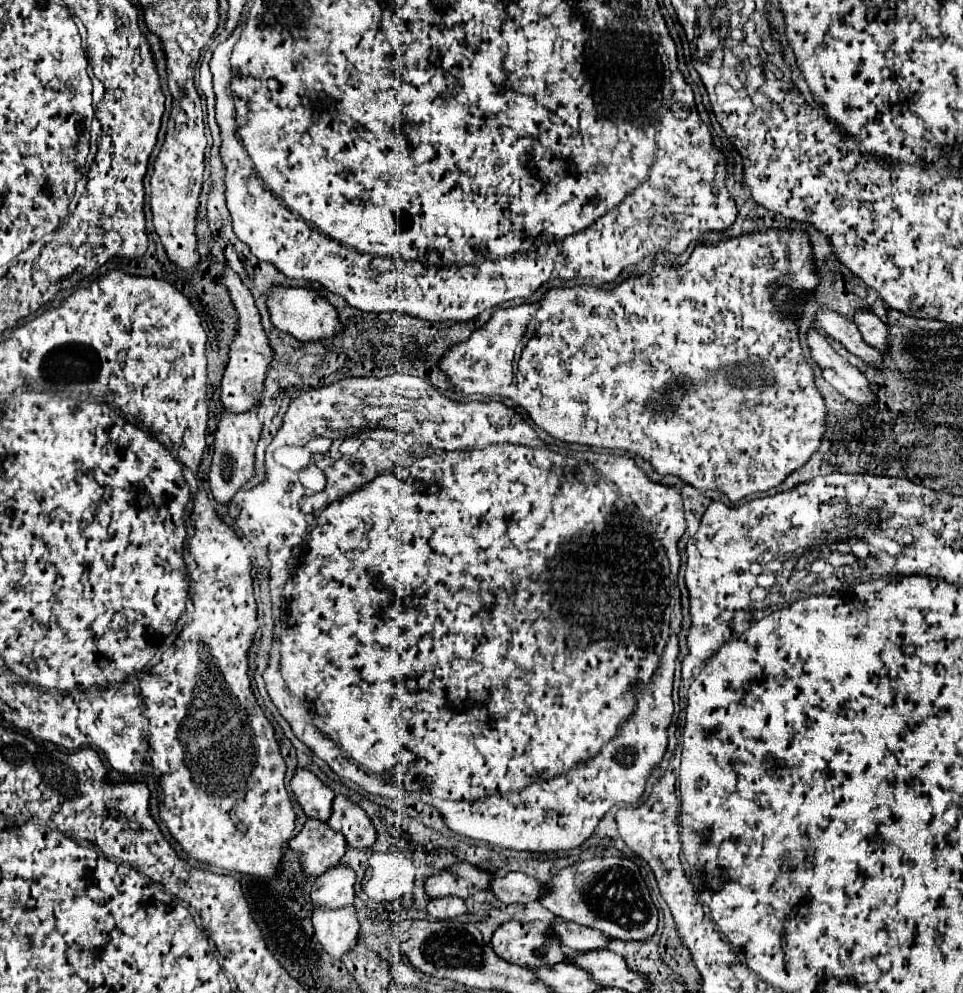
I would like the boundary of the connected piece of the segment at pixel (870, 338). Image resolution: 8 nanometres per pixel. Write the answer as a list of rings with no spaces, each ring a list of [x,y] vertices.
[[[856,309],[854,311],[854,323],[860,329],[860,333],[868,345],[876,347],[878,351],[886,349],[884,341],[888,335],[888,327],[880,317],[876,317],[870,309]]]

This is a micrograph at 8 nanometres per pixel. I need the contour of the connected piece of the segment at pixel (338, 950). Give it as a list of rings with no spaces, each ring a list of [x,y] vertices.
[[[352,905],[336,911],[316,909],[312,915],[312,925],[316,931],[316,939],[334,959],[346,955],[354,947],[360,933],[360,923]]]

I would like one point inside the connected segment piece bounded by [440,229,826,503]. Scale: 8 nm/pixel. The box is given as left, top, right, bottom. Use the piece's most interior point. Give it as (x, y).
(694, 369)

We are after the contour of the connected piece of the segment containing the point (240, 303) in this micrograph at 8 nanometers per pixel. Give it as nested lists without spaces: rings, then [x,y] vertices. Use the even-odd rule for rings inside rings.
[[[224,265],[222,275],[218,277],[218,283],[228,289],[230,299],[238,311],[238,321],[236,321],[236,333],[230,343],[230,359],[224,369],[224,379],[220,383],[220,401],[232,409],[232,411],[246,411],[250,409],[262,395],[264,389],[264,377],[268,371],[268,363],[272,359],[272,351],[266,339],[266,333],[260,325],[260,315],[254,305],[254,297],[248,291],[248,287],[240,281],[238,273],[230,269],[230,265]]]

